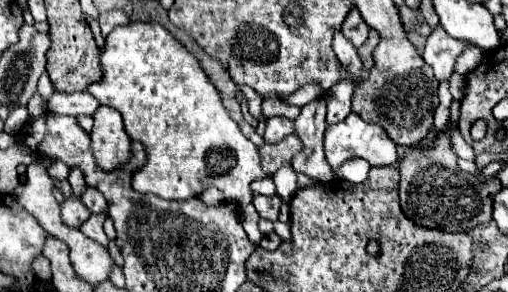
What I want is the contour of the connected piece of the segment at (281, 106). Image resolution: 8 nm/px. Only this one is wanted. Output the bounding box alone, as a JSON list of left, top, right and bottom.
[262,99,300,121]

